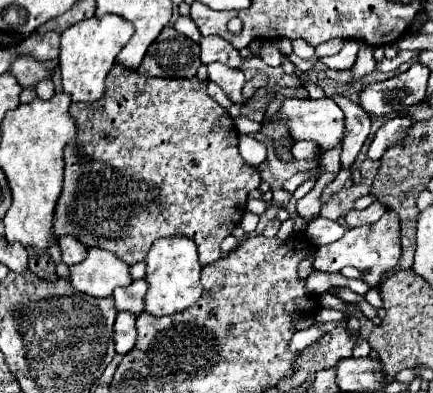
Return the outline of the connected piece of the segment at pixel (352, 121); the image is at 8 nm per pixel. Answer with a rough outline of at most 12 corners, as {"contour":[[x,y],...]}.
{"contour":[[336,93],[346,115],[342,167],[348,169],[370,133],[370,117],[358,103]]}

